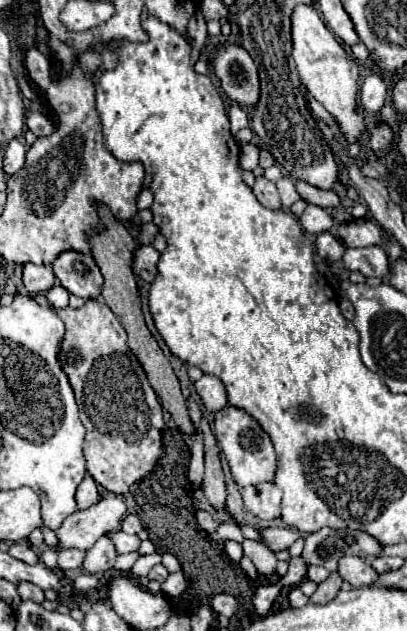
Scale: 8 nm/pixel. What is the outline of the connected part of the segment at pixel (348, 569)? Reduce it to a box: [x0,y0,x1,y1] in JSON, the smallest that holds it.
[338,556,378,588]

